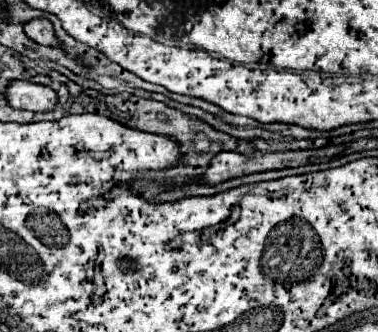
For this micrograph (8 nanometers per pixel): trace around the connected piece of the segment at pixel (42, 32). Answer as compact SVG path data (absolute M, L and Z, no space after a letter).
M35 19L25 23L25 33L29 39L41 45L59 45L59 39L53 33L53 25L49 19Z

